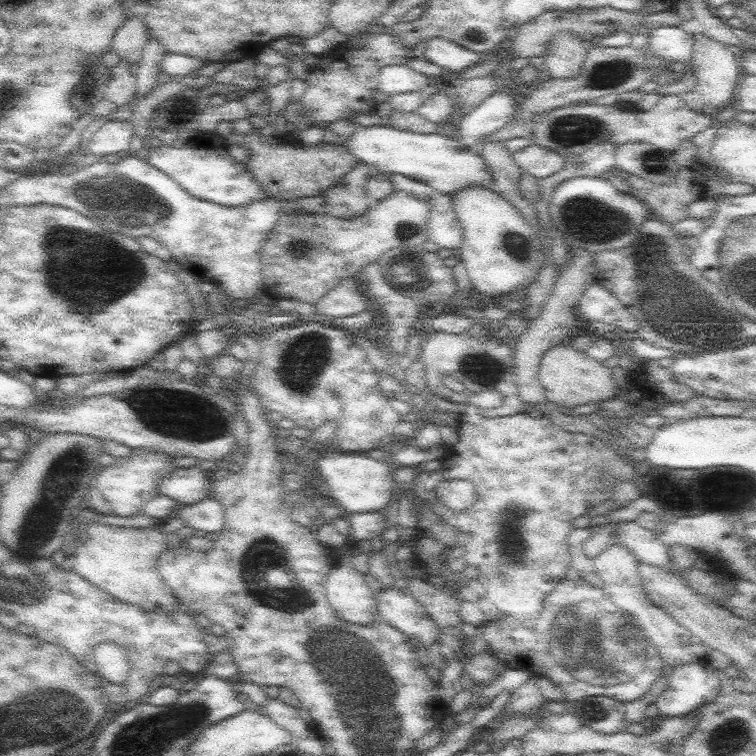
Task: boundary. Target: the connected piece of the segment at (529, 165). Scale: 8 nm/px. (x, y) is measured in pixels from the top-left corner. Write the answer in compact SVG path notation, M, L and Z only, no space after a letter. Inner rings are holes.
M534 142L516 153L513 151L512 156L514 156L514 162L518 164L522 173L527 173L538 180L563 170L567 160L566 156L560 156L555 150L544 148Z

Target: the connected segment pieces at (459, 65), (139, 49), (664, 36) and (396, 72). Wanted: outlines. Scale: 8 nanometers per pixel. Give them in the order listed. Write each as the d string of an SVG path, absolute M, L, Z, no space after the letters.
M432 38L426 42L424 56L438 64L444 70L450 70L452 76L466 71L478 64L480 54L446 38Z
M130 17L118 30L112 51L116 52L121 60L136 66L148 42L149 35L143 21L139 17Z
M681 26L663 27L648 32L646 50L667 60L668 68L675 62L689 62L693 58L695 36L683 30Z
M408 64L390 65L380 69L378 89L389 97L400 93L411 93L426 88L430 78L416 72Z

